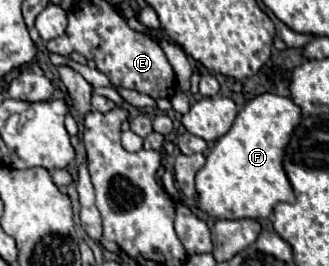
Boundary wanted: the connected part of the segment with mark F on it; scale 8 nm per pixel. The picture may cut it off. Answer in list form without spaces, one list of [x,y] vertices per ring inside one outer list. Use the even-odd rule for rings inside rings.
[[[263,93],[251,99],[237,115],[231,131],[215,141],[207,163],[197,173],[197,205],[215,219],[265,219],[281,201],[295,201],[293,187],[283,169],[285,147],[301,123],[301,109],[289,97]]]

